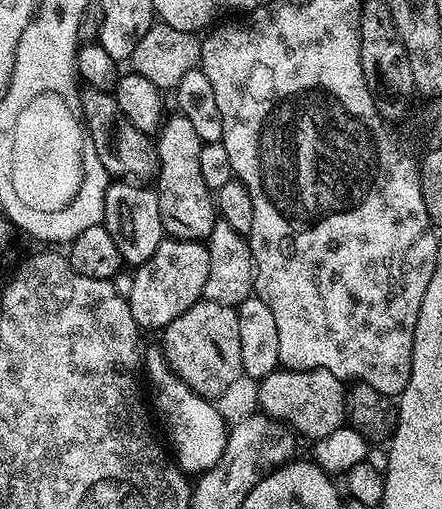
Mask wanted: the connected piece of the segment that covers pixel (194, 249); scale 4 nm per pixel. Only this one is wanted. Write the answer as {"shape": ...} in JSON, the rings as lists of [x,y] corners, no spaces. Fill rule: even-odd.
{"shape":[[[164,237],[161,245],[157,245],[157,253],[153,253],[149,261],[138,264],[134,271],[129,302],[135,322],[143,329],[166,329],[174,319],[181,317],[181,313],[185,313],[185,309],[203,299],[205,281],[209,281],[209,253],[206,242]]]}

